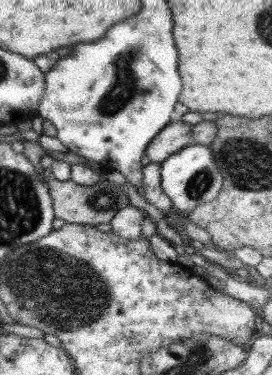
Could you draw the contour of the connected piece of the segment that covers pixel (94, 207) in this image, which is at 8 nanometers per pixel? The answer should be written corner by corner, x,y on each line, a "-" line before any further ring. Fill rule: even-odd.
44,176
47,181
50,195
53,199
55,216
64,219
66,224
88,224
96,226
100,223
108,223
116,215
117,211
128,206
130,199
124,186
110,182
104,176
94,185
81,186
73,181
58,181
51,176

